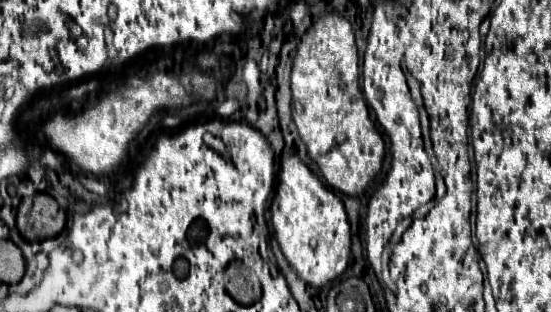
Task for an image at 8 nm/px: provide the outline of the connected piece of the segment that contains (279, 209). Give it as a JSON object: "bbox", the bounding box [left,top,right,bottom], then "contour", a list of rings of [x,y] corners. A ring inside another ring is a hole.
{"bbox":[269,155,351,287],"contour":[[[281,155],[275,197],[269,207],[273,235],[295,273],[309,285],[321,287],[337,279],[349,267],[351,233],[339,195],[323,187],[297,155]]]}

